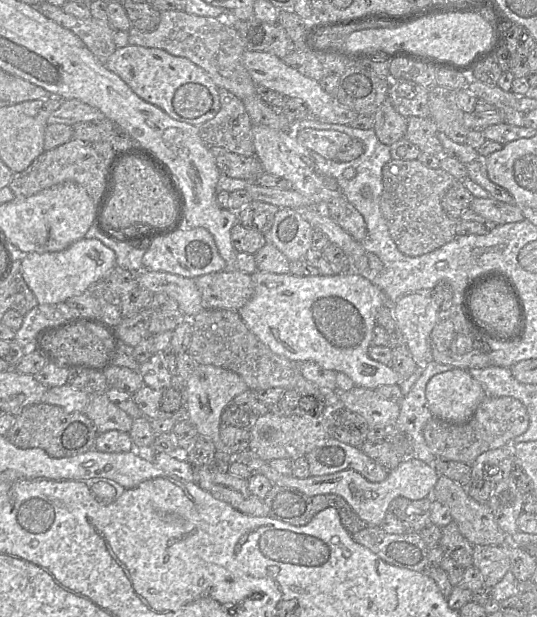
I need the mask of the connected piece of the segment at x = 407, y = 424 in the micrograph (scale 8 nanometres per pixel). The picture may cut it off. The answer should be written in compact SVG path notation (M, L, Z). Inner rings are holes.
M433 360L421 367L420 377L399 403L400 411L394 428L408 437L412 445L410 457L433 464L436 456L428 448L423 435L424 426L433 418L427 405L425 389L434 375L449 371L454 367Z

